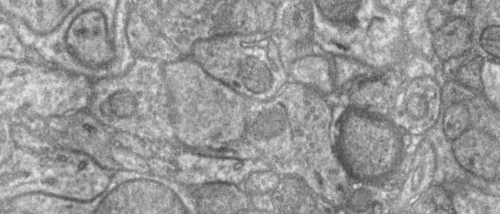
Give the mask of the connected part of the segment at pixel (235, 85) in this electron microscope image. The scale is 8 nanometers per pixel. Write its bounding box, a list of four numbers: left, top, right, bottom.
[191,31,290,101]

